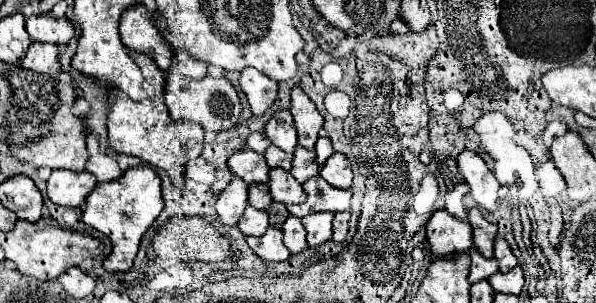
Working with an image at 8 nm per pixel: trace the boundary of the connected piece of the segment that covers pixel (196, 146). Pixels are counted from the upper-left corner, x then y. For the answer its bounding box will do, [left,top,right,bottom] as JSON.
[108,50,204,186]

